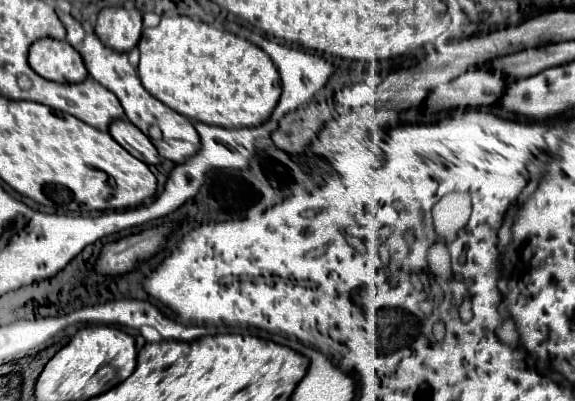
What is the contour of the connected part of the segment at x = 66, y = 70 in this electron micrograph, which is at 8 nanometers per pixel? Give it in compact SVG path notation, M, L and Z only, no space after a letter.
M36 40L30 46L28 62L34 72L52 82L84 82L88 78L82 56L64 40Z

